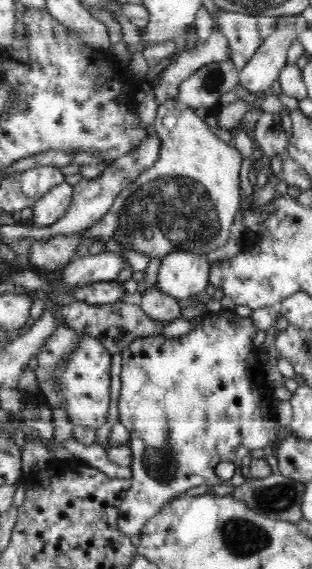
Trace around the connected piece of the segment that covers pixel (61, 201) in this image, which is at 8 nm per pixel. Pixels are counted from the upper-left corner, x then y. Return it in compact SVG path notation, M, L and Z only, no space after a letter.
M66 181L48 190L40 200L34 202L33 216L28 223L33 226L52 226L60 218L64 218L72 204L73 190L74 187Z

